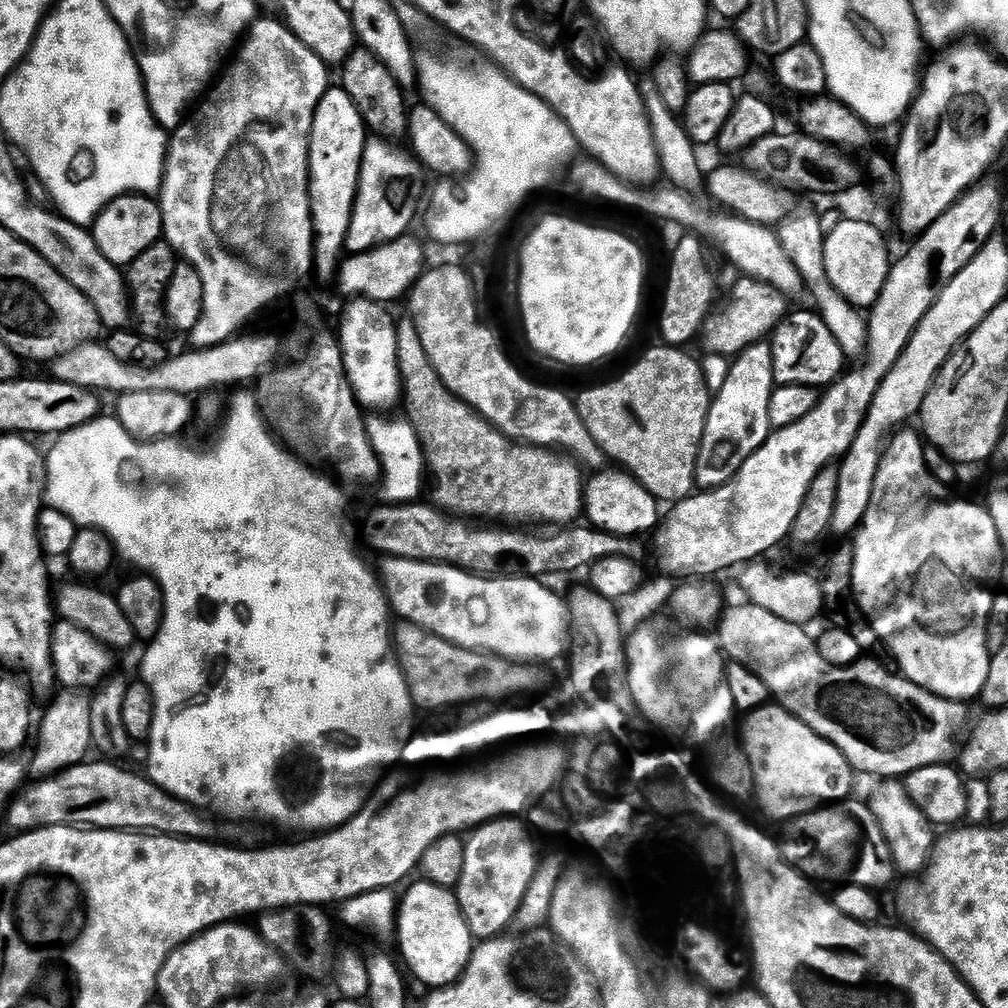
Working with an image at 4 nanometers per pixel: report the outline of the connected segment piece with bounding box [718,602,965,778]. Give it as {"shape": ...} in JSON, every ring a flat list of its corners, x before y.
{"shape":[[751,602,743,603,738,605,737,608,729,607,719,619,718,633,720,632,720,636,718,635,718,643,721,652,731,663,746,666,755,676,762,678,762,682,766,682,769,693,774,697,775,703,785,708,791,716,796,716,802,722,806,722,806,726,810,726,810,730,814,730,822,738,829,740,850,761,857,773,869,772,870,775,876,776,875,778,903,778,909,776,914,770,922,770,926,766,942,764,949,759,947,757,948,736,955,734,956,723,964,716,965,705,963,703,948,700,945,696,935,696,927,688,918,686,912,680,907,680,902,674,897,674,891,667,889,667,890,669,883,668,876,660,861,658,850,666,830,666,830,662,826,662,826,658,822,658,822,654,818,654,815,639,811,635,808,637,804,633,807,631,801,625,787,624,782,622,782,618,774,618,774,614,770,614,770,610,762,610,762,606]]}

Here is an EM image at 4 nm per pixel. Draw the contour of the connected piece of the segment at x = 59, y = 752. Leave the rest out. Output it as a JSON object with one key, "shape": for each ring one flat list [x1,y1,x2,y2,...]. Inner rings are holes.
{"shape":[[64,690,61,693,60,697,57,695,51,701,53,704,45,710,44,717,41,720,39,717,38,720,38,731,34,736,36,749,32,752,32,761,27,761,26,764,27,771,31,775,33,772,36,778,51,778,58,772,73,768,75,764,85,763,89,759,88,752,93,751,90,730,91,699,80,690]]}

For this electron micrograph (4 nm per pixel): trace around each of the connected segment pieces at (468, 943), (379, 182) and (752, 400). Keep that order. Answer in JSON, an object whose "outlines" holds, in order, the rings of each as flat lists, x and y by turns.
{"outlines":[[[427,882,419,883,399,901,394,936,397,941,400,939,400,952,404,955,403,963,406,968,408,963,407,971,412,971,422,983,429,984,429,989,435,990,445,988,447,984,452,984,463,976,472,957,474,938,470,934,470,926,466,926,466,918,458,906,455,891]],[[372,138,364,146,364,156,360,159,360,184,356,187,356,205,352,211,352,221,348,237,344,243,349,253,368,252,380,244,388,244,391,240,405,235,416,216,416,203,420,200,420,172,422,165,411,151,403,152,395,148,395,143,384,138]],[[761,342,750,346,731,361,726,386,714,393,706,418,706,426,696,459,696,483,701,489,722,486,734,473,766,443,773,431,770,422,772,378,772,345]]]}

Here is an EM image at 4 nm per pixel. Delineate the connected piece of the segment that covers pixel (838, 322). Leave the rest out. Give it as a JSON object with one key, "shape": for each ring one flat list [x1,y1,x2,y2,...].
{"shape":[[793,214,778,228,782,250,787,254,789,262,797,268,803,280,805,293,810,294,815,304,813,307,830,326,830,334,834,334,838,346,842,346,845,357,863,357,868,347,868,325,865,317,848,300,842,298,829,281,825,268,825,235,824,226,810,214]]}

